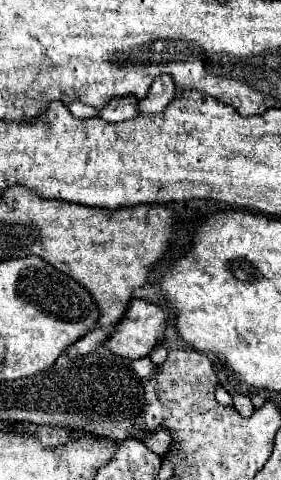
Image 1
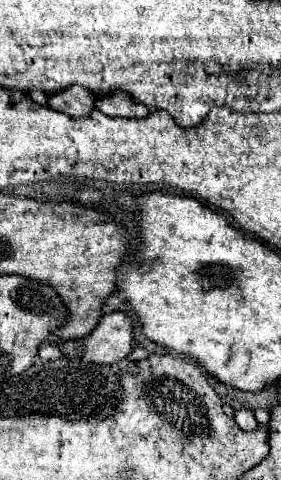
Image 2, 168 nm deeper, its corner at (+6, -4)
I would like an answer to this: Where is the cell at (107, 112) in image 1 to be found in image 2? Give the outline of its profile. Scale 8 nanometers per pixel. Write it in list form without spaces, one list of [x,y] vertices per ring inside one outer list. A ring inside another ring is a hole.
[[[69,86],[61,92],[47,94],[47,106],[71,118],[87,116],[93,110],[93,102],[95,102],[95,96],[83,86]]]

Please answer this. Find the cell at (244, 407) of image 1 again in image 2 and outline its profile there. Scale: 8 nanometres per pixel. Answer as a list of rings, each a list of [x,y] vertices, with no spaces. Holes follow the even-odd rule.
[[[245,408],[235,412],[235,422],[241,426],[241,430],[257,430],[259,428],[253,412],[251,410],[245,410]]]

